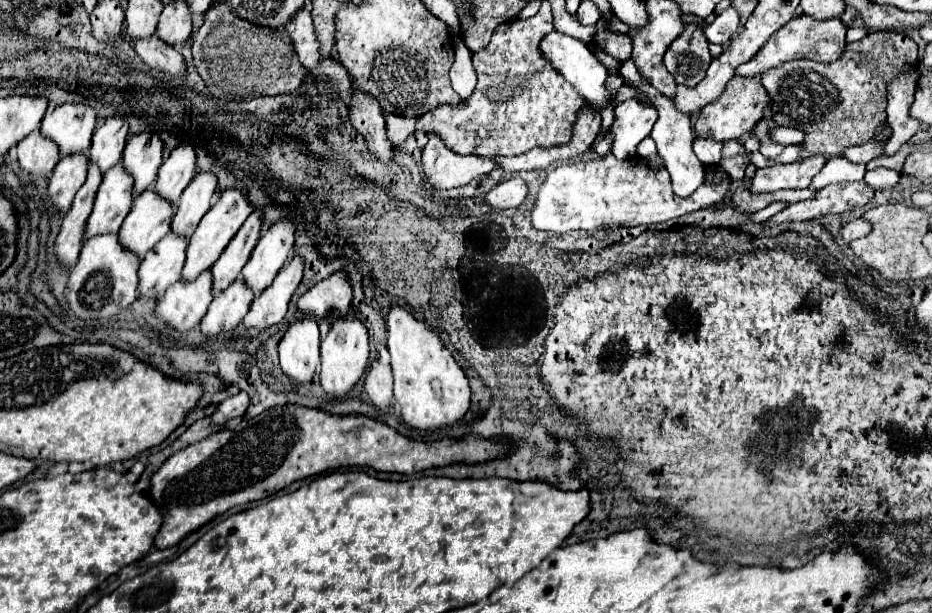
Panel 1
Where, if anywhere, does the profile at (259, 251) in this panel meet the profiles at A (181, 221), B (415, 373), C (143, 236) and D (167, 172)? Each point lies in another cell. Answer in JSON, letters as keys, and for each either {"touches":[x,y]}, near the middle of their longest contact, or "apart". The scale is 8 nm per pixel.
{"A":"apart","B":"apart","C":"apart","D":"apart"}

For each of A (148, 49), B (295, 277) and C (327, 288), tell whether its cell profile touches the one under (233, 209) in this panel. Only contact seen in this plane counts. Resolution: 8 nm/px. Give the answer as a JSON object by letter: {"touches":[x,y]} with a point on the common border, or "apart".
{"A":"apart","B":"apart","C":"apart"}

